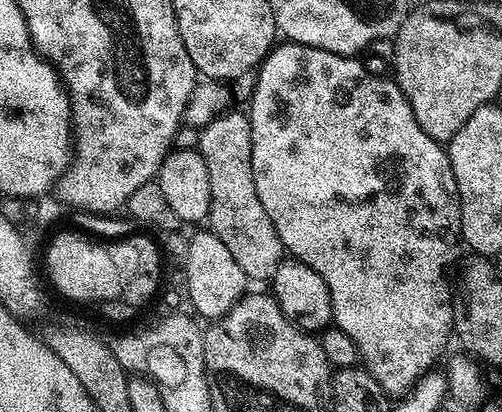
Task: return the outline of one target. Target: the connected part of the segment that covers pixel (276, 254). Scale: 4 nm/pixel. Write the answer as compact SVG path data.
M227 112L201 127L197 149L208 167L208 185L212 188L208 229L232 252L232 260L240 264L247 279L269 283L276 268L284 261L284 251L260 196L256 196L256 180L252 180L252 140L250 120L245 113Z

